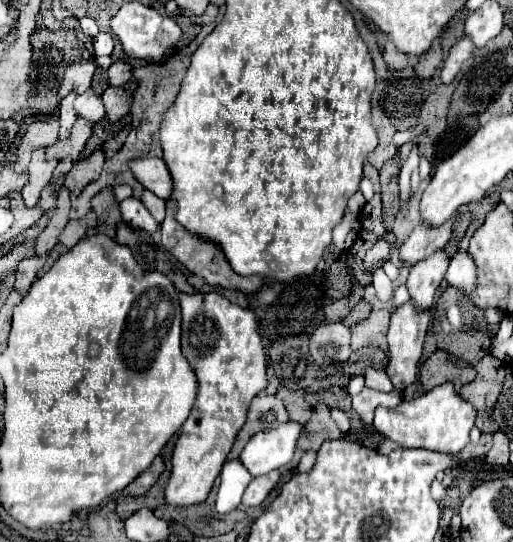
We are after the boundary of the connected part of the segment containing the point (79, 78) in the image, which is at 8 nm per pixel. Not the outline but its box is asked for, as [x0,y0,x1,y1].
[63,60,95,92]

